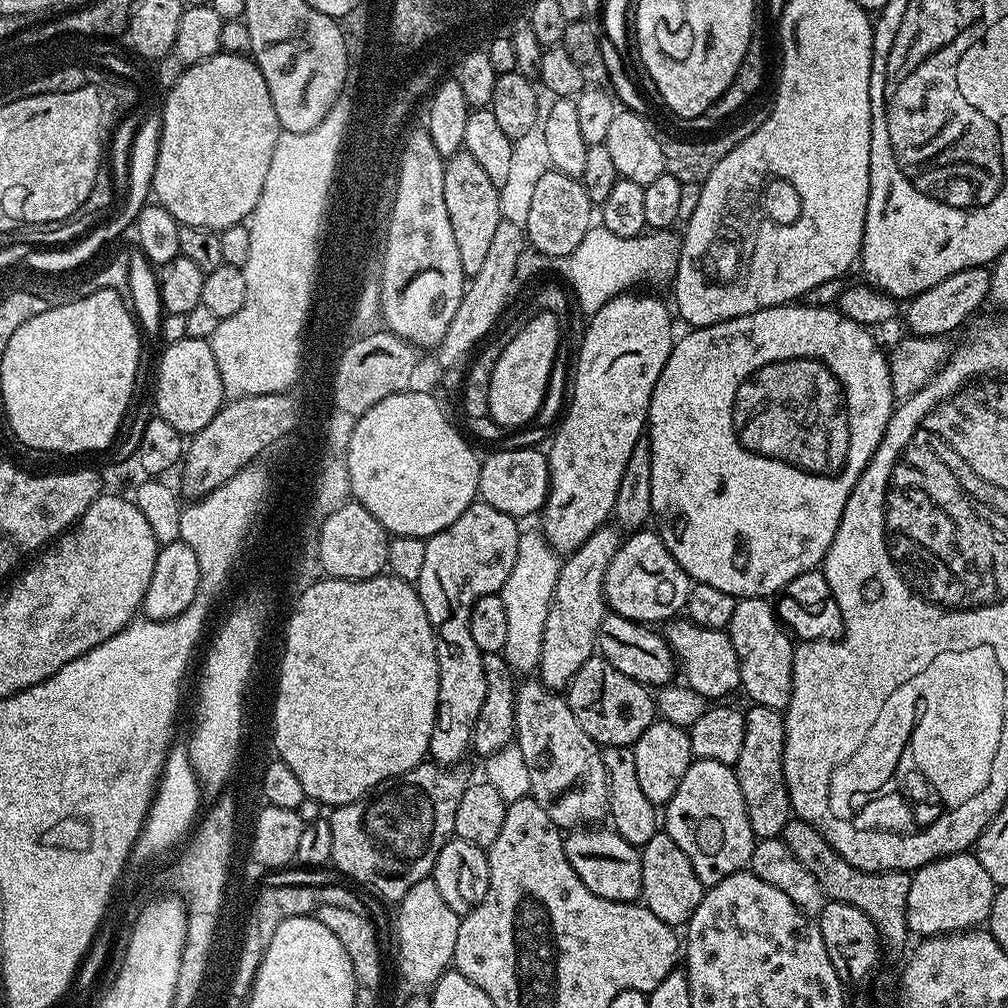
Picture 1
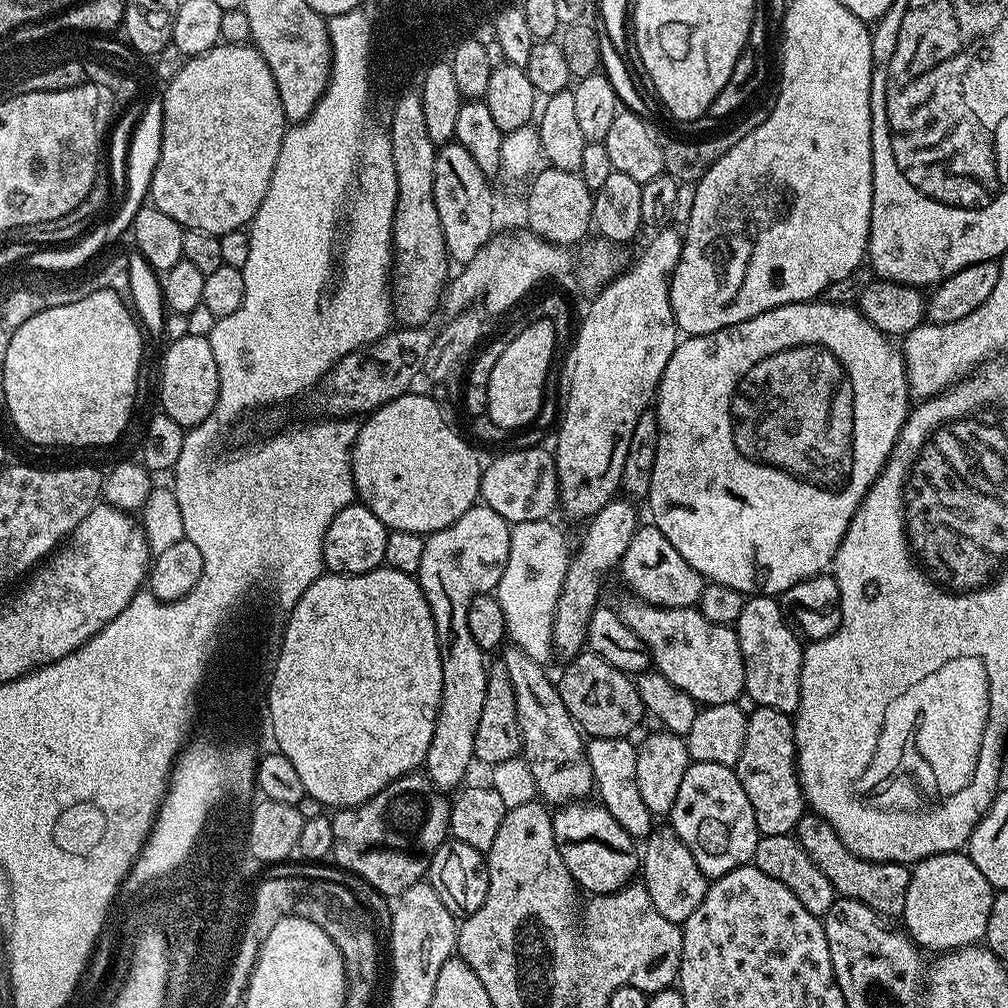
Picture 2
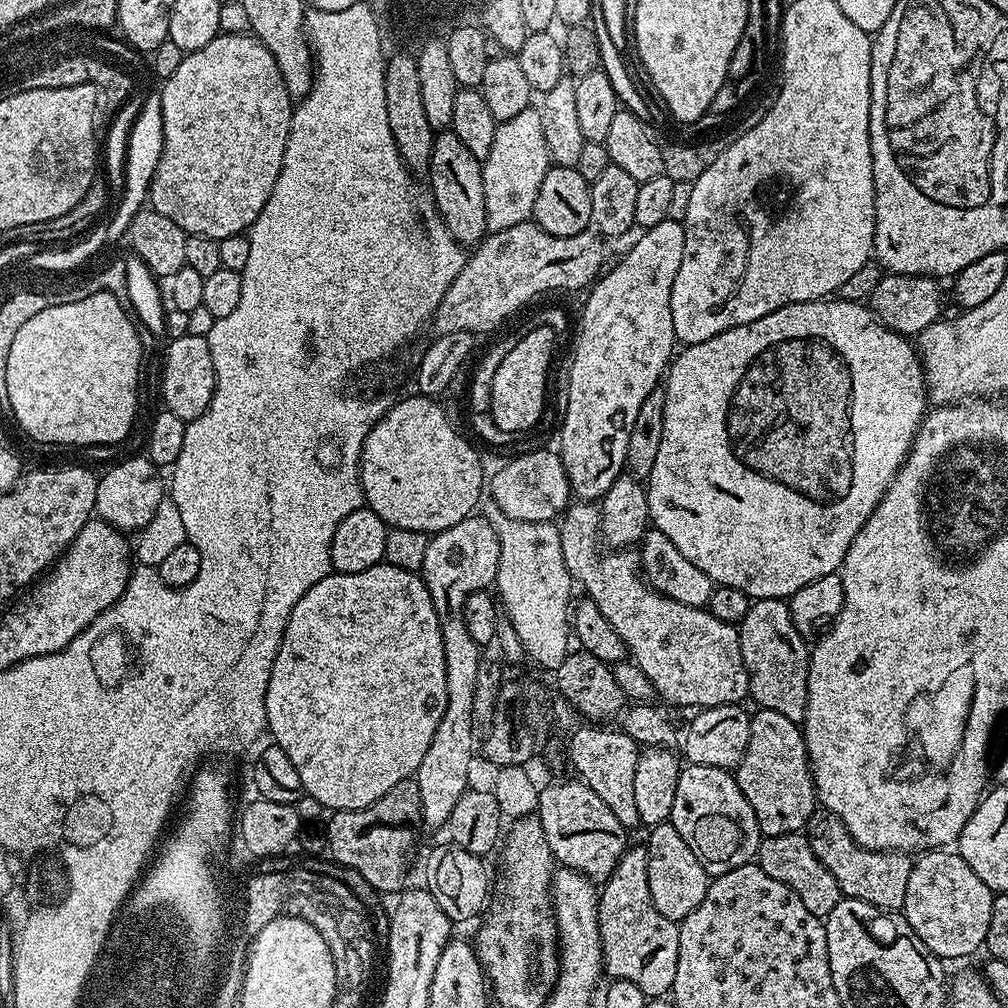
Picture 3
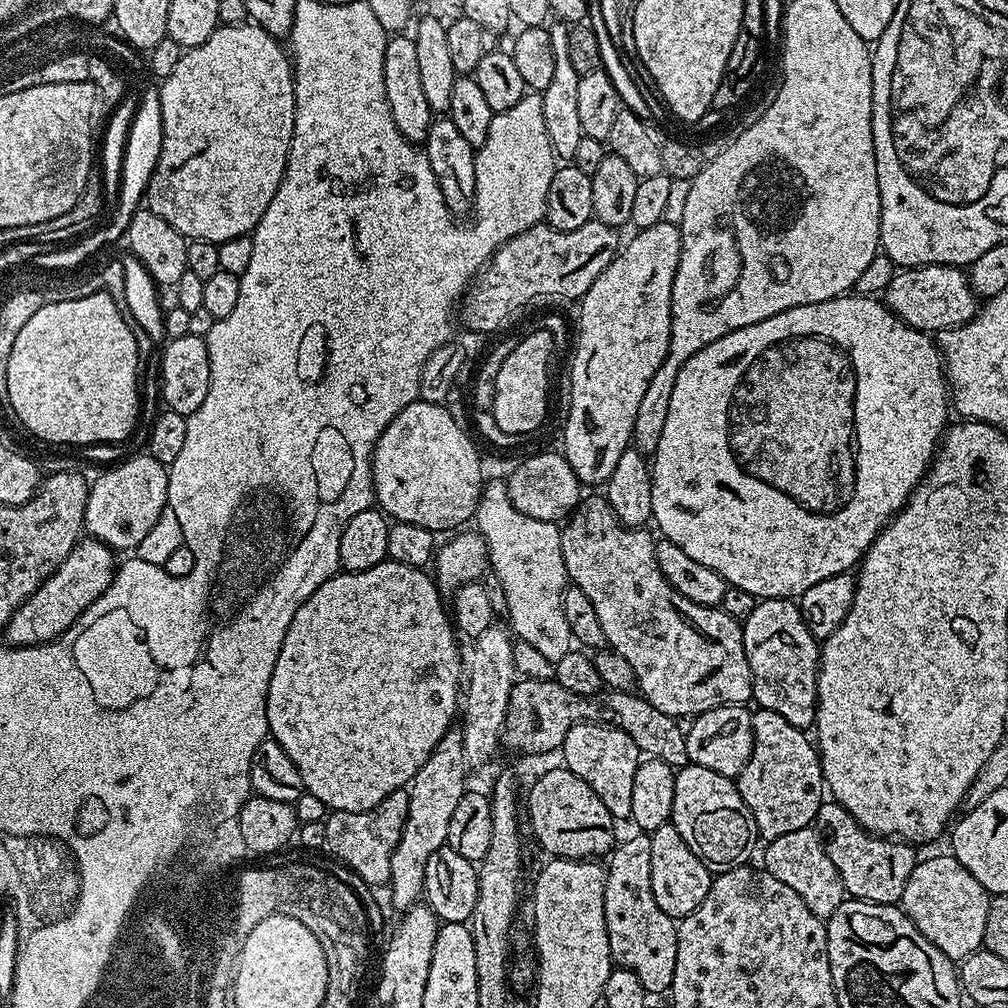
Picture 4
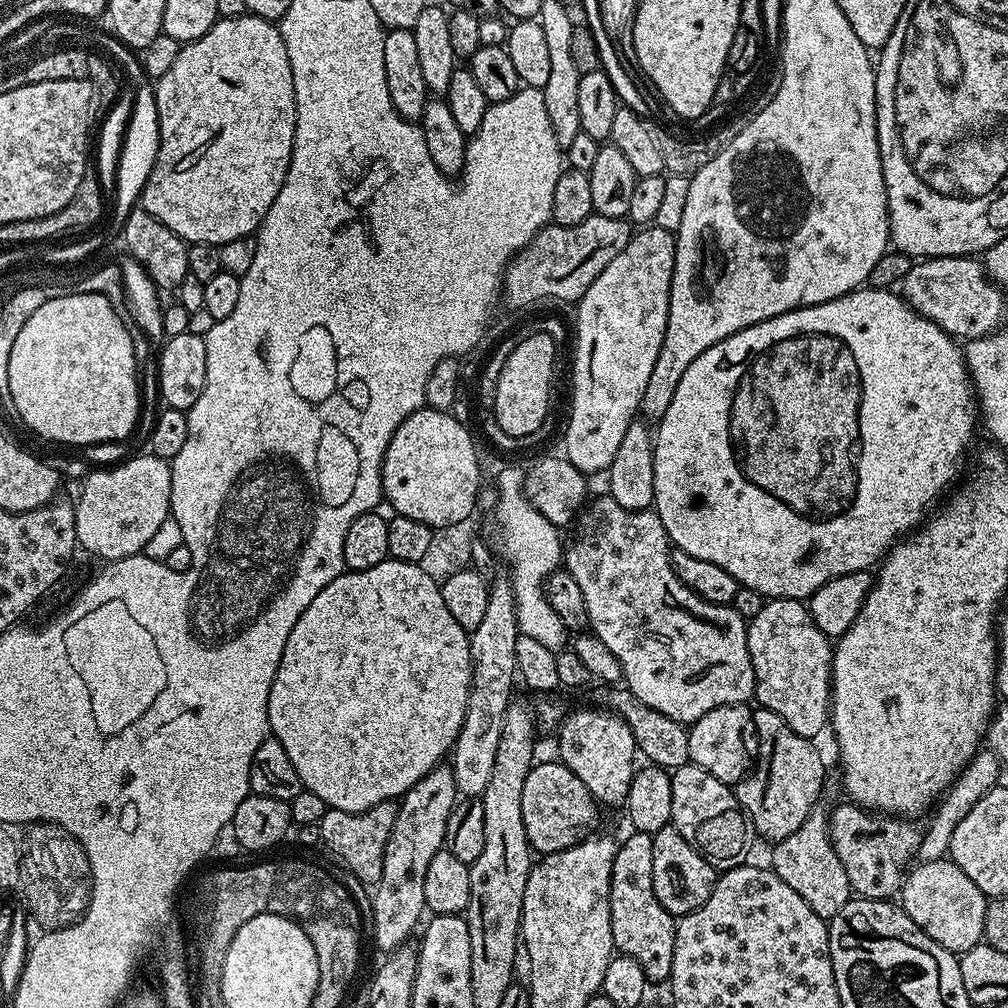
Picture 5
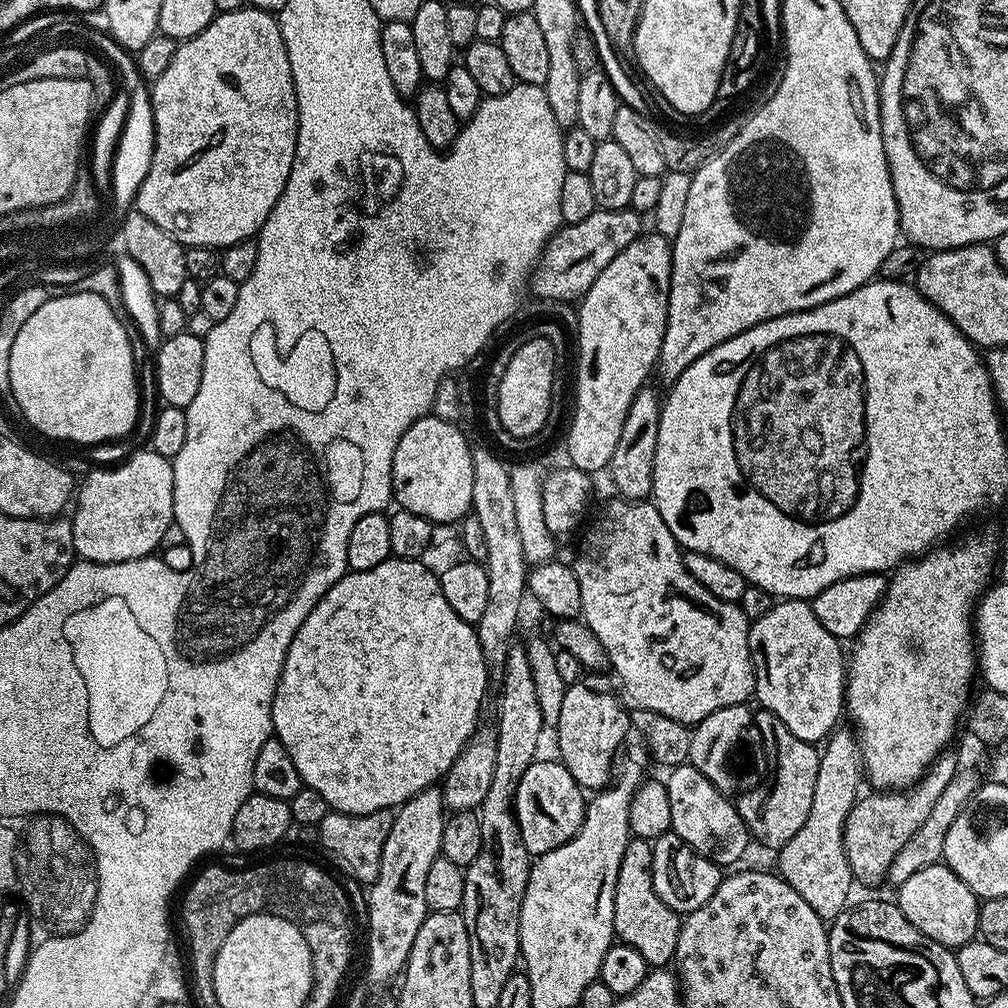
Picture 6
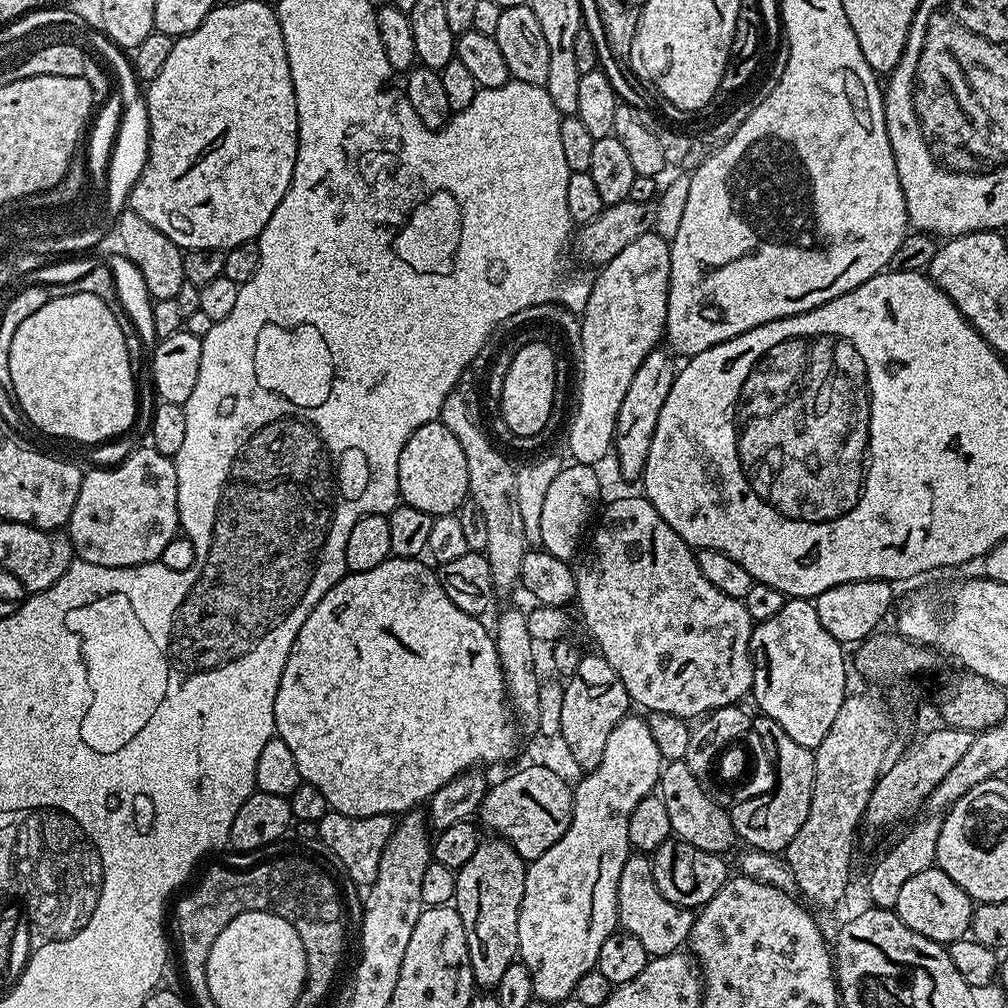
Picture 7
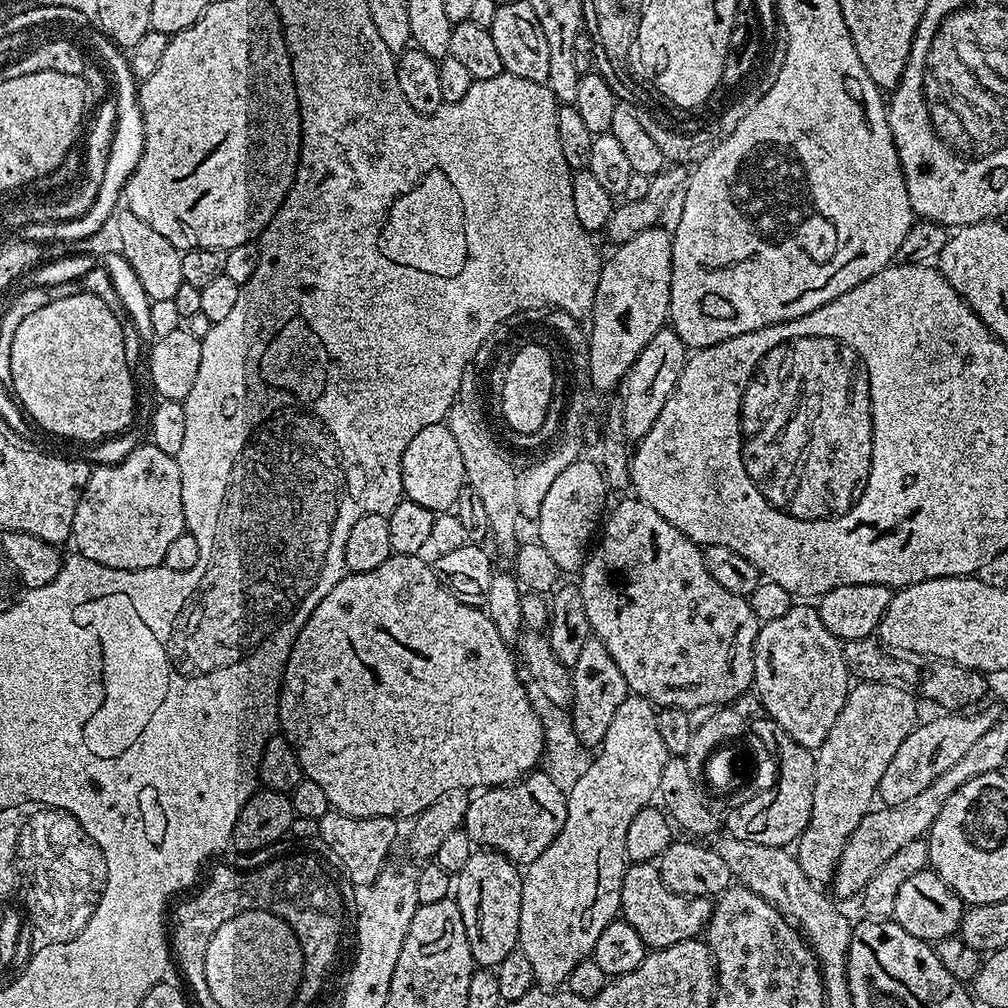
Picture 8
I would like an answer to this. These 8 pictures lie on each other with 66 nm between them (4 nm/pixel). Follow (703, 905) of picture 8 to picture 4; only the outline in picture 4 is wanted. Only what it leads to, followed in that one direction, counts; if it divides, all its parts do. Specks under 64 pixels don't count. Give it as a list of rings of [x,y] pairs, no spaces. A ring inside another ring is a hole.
[[[635,835],[629,840],[621,839],[606,860],[604,917],[606,934],[610,938],[610,954],[619,967],[634,970],[634,974],[638,974],[638,982],[642,982],[642,986],[648,993],[667,993],[674,982],[677,925],[673,917],[668,916],[662,910],[662,906],[658,906],[658,902],[654,902],[654,890],[650,886],[650,835]]]

